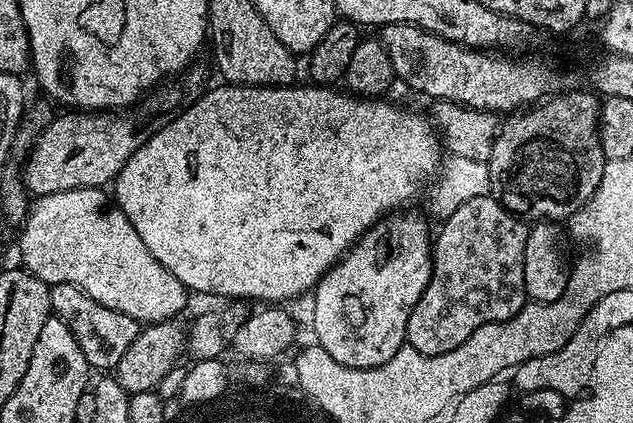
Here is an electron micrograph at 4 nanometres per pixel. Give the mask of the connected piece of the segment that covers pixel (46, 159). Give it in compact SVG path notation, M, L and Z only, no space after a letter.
M193 71L184 73L186 76L181 88L169 88L166 92L154 91L144 102L120 114L113 110L108 112L65 110L62 111L62 116L61 113L54 115L53 119L37 133L28 149L29 157L25 160L25 172L23 171L26 192L39 197L59 194L63 190L104 189L112 185L117 179L119 170L123 170L127 158L131 158L131 154L135 154L135 150L139 150L139 146L147 142L151 134L149 123L156 116L165 118L176 113L186 101L196 97L206 87L204 74Z

